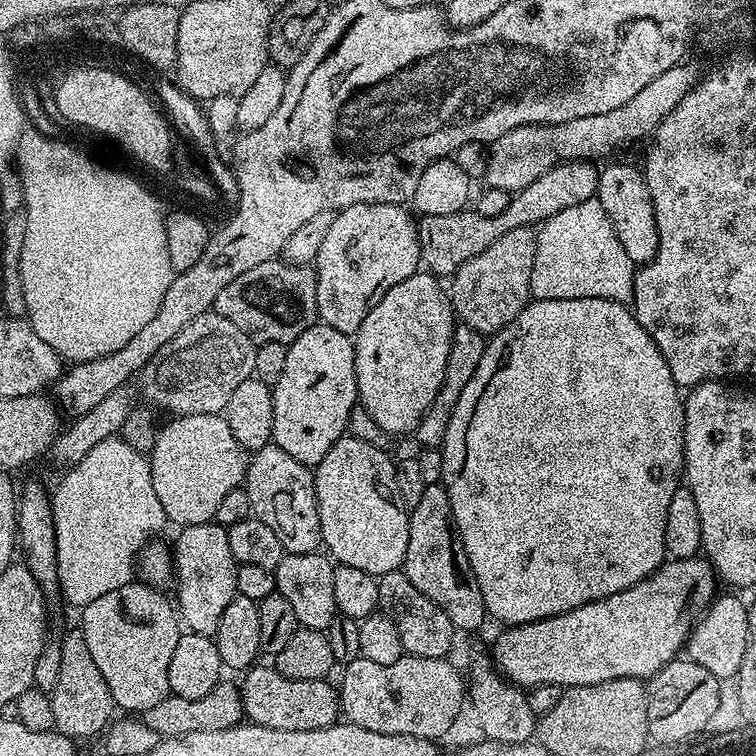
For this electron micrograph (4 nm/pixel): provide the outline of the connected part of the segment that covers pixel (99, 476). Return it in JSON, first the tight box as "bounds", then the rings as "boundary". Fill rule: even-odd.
{"bounds":[50,435,166,606],"boundary":[[[119,435],[98,442],[80,462],[63,474],[60,485],[50,492],[60,578],[58,588],[61,593],[64,591],[70,603],[83,606],[94,602],[94,598],[102,598],[102,594],[110,594],[110,590],[118,590],[118,586],[133,583],[138,568],[137,557],[155,537],[152,535],[166,524],[166,517],[162,502],[158,502],[158,494],[154,494],[149,457],[128,445]]]}

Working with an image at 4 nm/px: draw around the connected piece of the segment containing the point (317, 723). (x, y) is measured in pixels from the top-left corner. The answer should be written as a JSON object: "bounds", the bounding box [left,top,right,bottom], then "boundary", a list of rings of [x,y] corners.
{"bounds":[239,666,340,731],"boundary":[[[253,666],[243,673],[244,684],[239,685],[240,701],[244,703],[244,716],[253,725],[270,730],[312,731],[337,723],[340,694],[335,683],[323,680],[291,680],[275,666]]]}

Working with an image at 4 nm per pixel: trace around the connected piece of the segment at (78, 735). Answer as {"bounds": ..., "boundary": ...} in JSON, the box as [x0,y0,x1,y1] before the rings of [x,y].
{"bounds":[50,630,114,742],"boundary":[[[73,630],[66,633],[58,647],[62,654],[62,667],[58,673],[58,686],[54,686],[50,694],[54,706],[55,731],[72,737],[76,742],[81,742],[87,736],[99,737],[114,716],[110,686],[106,686],[106,678],[102,678],[102,673],[98,671],[83,632]]]}

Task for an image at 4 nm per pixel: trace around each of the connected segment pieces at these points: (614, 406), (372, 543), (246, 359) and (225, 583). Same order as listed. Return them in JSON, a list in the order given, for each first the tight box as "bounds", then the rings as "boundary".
[{"bounds":[442,298,684,626],"boundary":[[[574,298],[573,300],[532,300],[502,331],[495,333],[485,343],[482,362],[478,362],[478,370],[474,370],[474,378],[466,382],[466,390],[458,397],[458,406],[454,406],[454,414],[450,418],[450,430],[446,430],[446,438],[442,445],[444,454],[443,485],[450,498],[450,506],[454,510],[454,522],[460,535],[462,546],[468,555],[470,566],[474,570],[474,578],[478,578],[478,586],[482,590],[484,611],[489,617],[501,620],[501,625],[515,626],[545,620],[563,612],[574,610],[578,606],[586,606],[595,600],[610,598],[610,594],[618,594],[618,590],[626,590],[642,582],[651,572],[665,563],[664,539],[666,538],[666,509],[670,506],[670,498],[674,498],[674,490],[681,487],[684,471],[684,400],[676,379],[670,374],[670,366],[666,358],[658,350],[652,335],[641,326],[637,313],[631,312],[628,304],[620,304],[617,300],[606,298]]]},{"bounds":[314,434,410,578],"boundary":[[[345,434],[340,437],[338,442],[334,442],[334,446],[330,446],[326,458],[322,458],[322,462],[315,465],[314,468],[314,475],[316,477],[316,501],[318,502],[318,514],[320,515],[320,539],[323,547],[325,549],[328,547],[326,549],[327,555],[336,564],[355,566],[357,570],[366,570],[366,574],[377,578],[386,575],[387,572],[397,571],[403,565],[406,558],[406,542],[410,538],[410,530],[408,529],[410,509],[402,502],[402,494],[398,494],[396,466],[393,457],[390,458],[388,455],[389,453],[385,449],[378,446],[370,446],[370,442],[362,442],[358,438],[354,438],[351,434]]]},{"bounds":[138,310,257,417],"boundary":[[[209,310],[201,314],[198,318],[194,318],[194,322],[190,322],[190,326],[186,326],[170,342],[166,342],[166,346],[162,346],[162,350],[158,350],[154,353],[154,355],[150,358],[150,362],[143,370],[141,370],[138,377],[140,392],[146,399],[149,400],[145,401],[147,401],[153,409],[160,410],[160,408],[165,408],[166,411],[172,412],[168,414],[171,414],[173,417],[189,416],[190,414],[223,413],[224,407],[230,402],[230,394],[234,394],[234,389],[236,389],[241,382],[246,382],[246,378],[250,378],[254,375],[256,350],[257,345],[253,342],[253,340],[242,330],[238,330],[238,328],[230,322],[230,318],[222,318],[214,310]]]},{"bounds":[171,522,237,637],"boundary":[[[215,522],[207,524],[186,524],[179,529],[176,545],[171,545],[172,566],[176,596],[174,604],[179,619],[189,632],[215,637],[218,622],[226,606],[236,595],[237,562],[230,550],[228,529]]]}]

